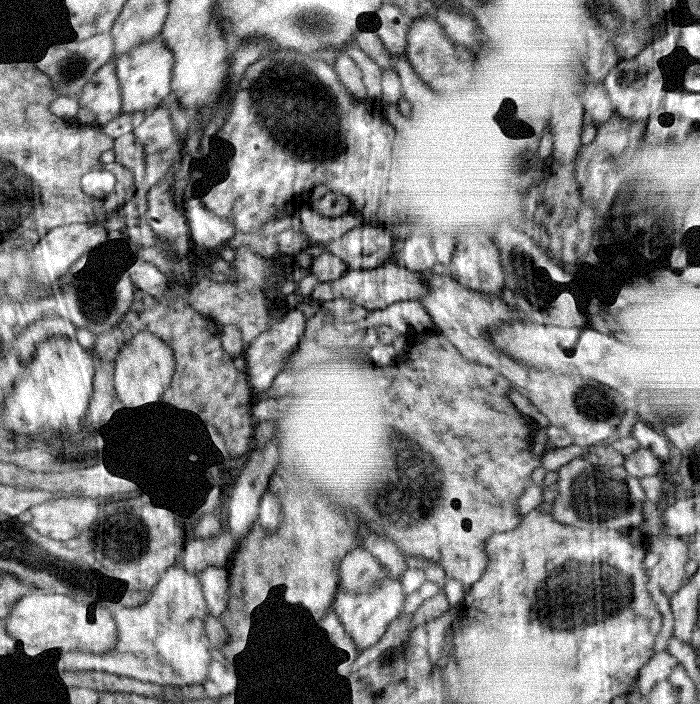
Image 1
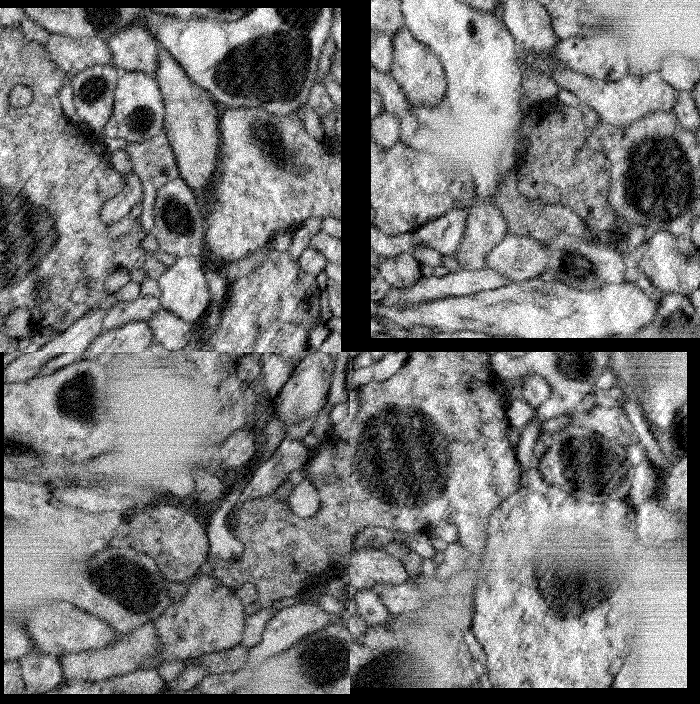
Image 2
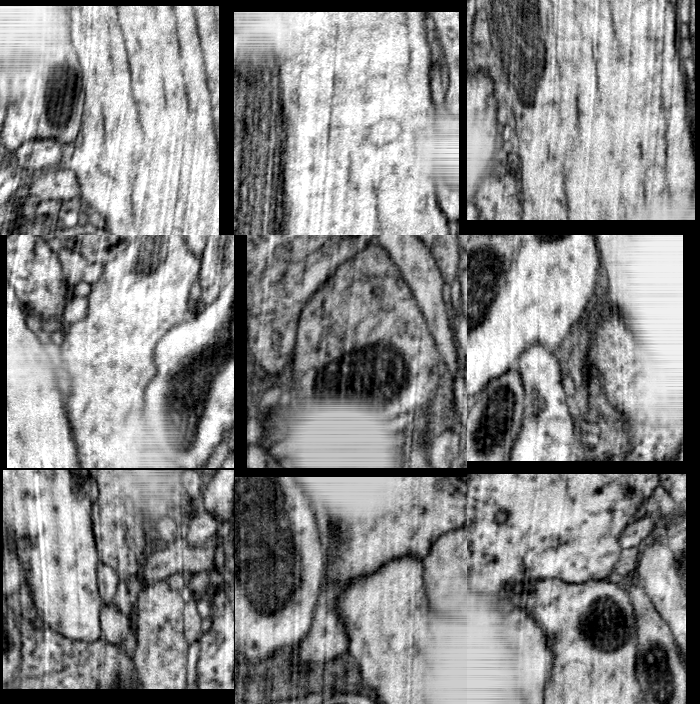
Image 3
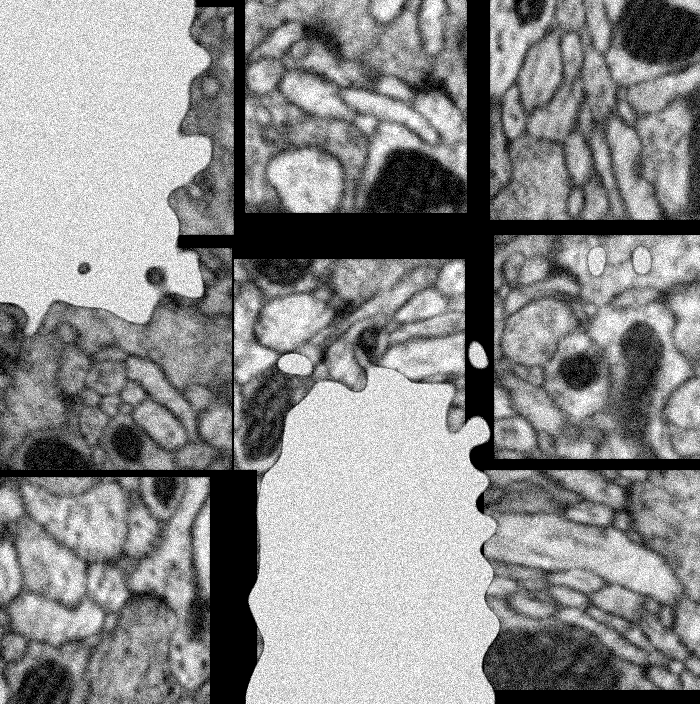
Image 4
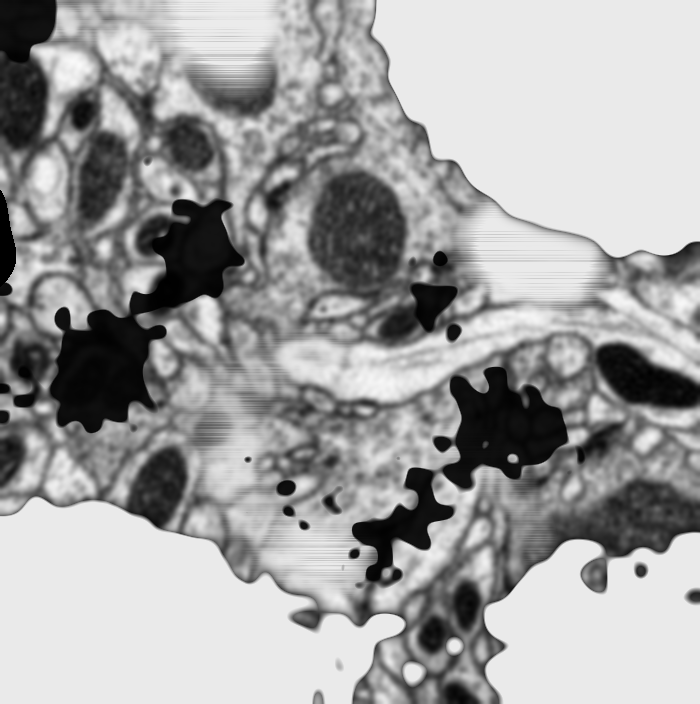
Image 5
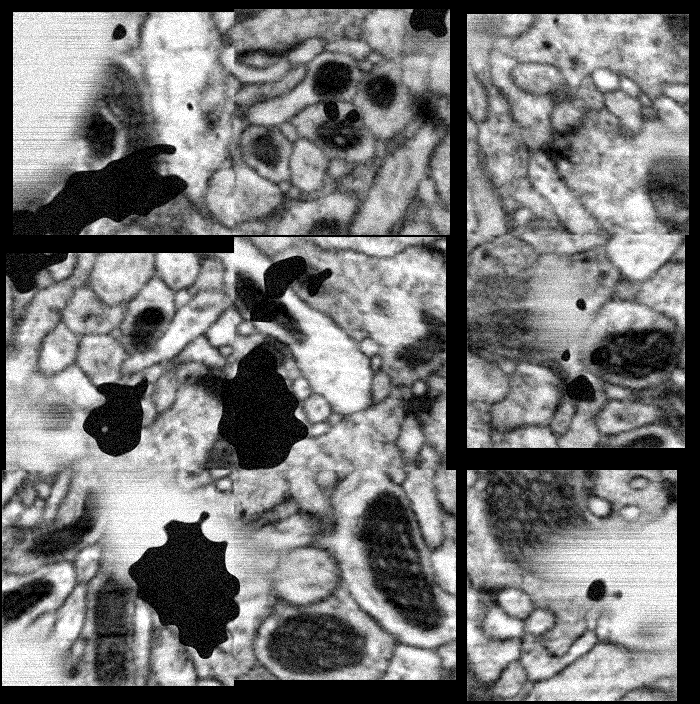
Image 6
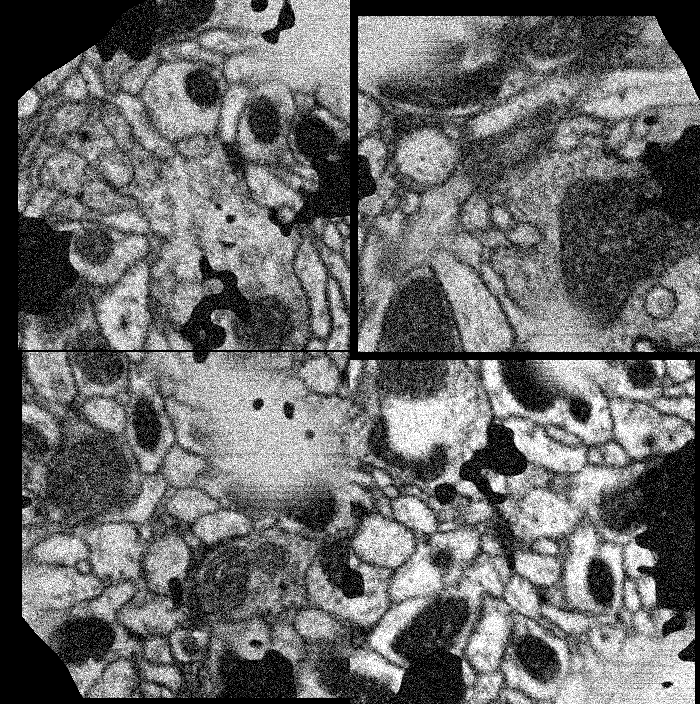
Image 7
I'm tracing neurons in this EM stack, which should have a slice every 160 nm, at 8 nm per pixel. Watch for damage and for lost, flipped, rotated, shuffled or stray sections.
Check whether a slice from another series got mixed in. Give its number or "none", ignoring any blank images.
3

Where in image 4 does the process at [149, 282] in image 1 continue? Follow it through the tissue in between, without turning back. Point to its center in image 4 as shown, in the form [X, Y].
[262, 77]

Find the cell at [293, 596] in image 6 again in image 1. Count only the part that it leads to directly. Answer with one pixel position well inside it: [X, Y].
[445, 67]

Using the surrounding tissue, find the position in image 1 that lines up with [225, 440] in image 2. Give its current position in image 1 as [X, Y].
[210, 417]

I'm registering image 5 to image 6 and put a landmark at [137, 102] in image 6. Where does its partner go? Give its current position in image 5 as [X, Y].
[676, 324]

